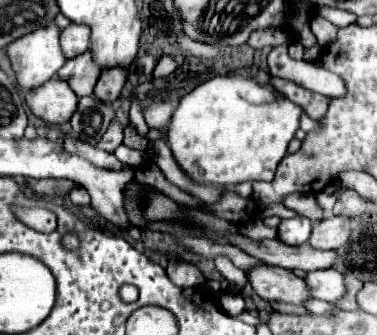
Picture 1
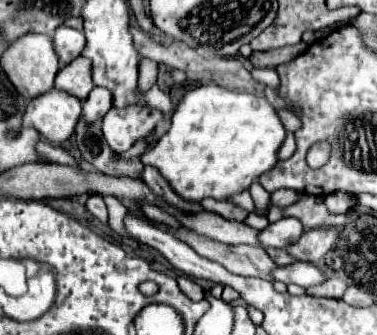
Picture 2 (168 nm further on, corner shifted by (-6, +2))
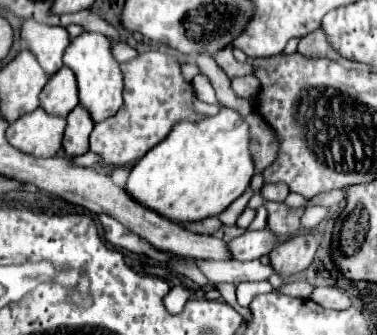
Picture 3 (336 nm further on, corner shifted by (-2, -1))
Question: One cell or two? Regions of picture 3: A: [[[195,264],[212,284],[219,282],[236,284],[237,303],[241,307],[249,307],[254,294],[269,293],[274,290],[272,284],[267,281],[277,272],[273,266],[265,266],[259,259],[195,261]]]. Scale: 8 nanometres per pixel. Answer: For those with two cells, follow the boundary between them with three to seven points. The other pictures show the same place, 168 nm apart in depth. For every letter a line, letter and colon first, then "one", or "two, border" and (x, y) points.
A: two, border (266, 281), (241, 281), (237, 285)

